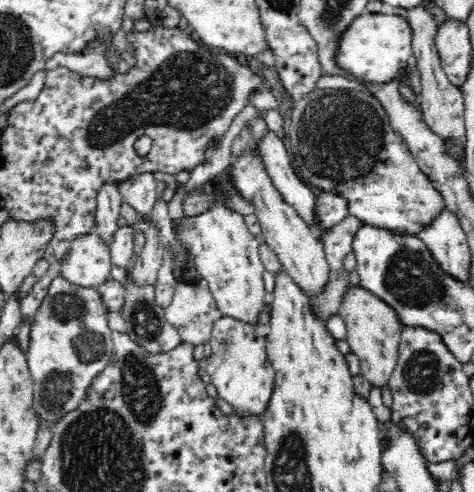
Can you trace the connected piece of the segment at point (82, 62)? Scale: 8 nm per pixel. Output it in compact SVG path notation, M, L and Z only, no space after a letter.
M93 42L93 50L83 52L83 54L57 54L48 58L44 66L47 71L56 66L64 66L77 74L99 80L113 80L118 74L107 65L104 48L98 42Z

